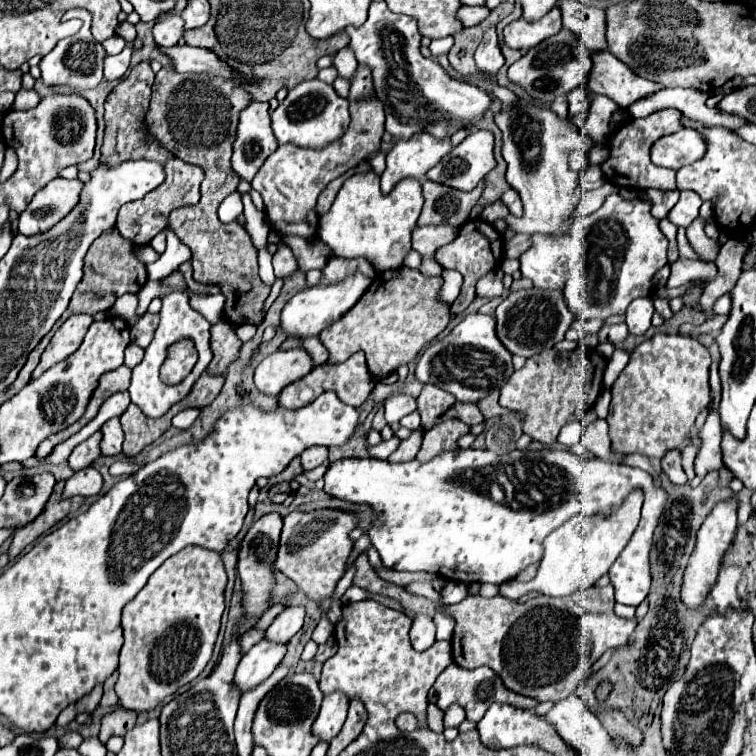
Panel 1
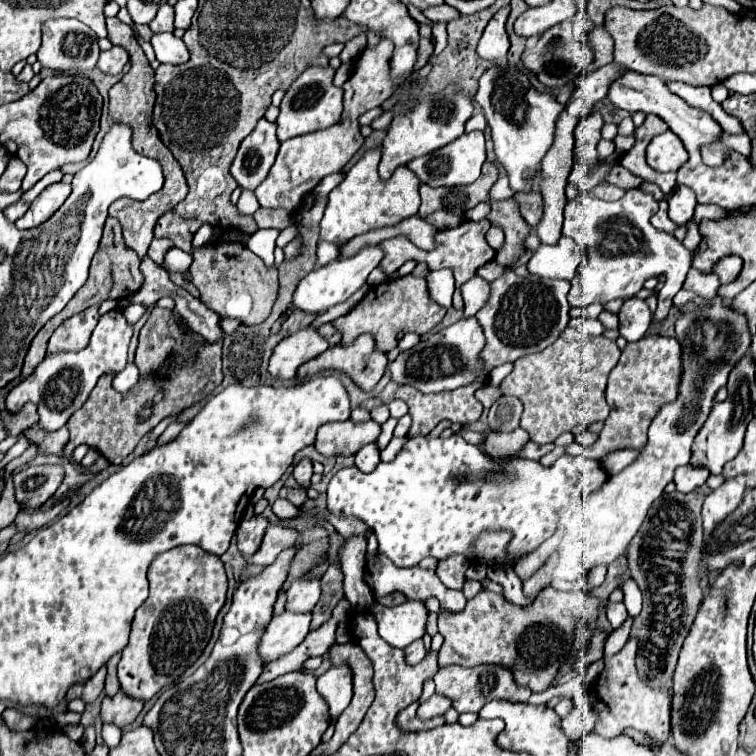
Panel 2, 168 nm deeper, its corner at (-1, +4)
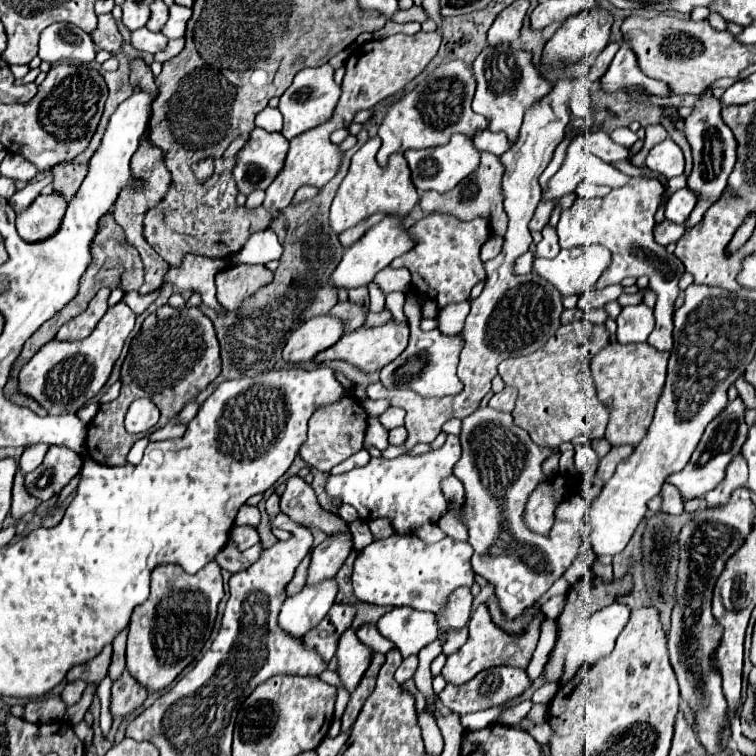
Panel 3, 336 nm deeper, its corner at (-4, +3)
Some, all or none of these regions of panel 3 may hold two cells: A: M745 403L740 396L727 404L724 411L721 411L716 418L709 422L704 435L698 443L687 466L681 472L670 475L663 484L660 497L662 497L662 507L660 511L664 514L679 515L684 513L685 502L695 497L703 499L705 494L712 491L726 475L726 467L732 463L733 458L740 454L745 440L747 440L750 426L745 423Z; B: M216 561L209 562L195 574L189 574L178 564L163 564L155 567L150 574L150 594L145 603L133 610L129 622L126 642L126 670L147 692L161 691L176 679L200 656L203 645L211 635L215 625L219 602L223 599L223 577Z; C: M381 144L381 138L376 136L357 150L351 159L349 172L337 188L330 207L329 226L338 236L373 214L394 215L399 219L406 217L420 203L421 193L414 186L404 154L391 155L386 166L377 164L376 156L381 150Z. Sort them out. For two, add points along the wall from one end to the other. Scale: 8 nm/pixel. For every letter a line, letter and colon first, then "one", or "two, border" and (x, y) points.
A: two, border (666, 482), (670, 482), (675, 486), (685, 501)
B: one
C: one

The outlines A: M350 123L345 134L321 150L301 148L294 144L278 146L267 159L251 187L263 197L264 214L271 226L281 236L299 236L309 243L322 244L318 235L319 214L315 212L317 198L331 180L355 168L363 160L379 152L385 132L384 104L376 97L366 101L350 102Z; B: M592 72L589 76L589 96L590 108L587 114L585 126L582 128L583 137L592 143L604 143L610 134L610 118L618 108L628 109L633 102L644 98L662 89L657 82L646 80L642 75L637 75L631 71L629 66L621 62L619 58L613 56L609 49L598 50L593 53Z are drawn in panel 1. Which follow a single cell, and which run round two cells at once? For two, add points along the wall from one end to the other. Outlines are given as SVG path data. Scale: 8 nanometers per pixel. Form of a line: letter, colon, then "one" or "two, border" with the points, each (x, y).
A: one
B: two, border (589, 91), (602, 93), (610, 97), (619, 107)

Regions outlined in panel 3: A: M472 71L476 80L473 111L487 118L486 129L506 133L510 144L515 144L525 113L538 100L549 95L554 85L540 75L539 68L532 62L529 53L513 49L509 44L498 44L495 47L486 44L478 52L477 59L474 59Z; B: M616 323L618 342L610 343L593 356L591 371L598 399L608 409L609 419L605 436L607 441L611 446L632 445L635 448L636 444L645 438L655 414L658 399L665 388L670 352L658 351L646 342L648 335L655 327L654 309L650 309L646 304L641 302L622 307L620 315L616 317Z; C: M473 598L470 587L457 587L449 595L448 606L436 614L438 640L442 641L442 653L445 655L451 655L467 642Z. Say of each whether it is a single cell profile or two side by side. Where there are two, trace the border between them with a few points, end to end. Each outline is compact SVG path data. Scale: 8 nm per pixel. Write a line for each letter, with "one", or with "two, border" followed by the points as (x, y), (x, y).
A: one
B: two, border (617, 342), (631, 342), (645, 342)
C: two, border (467, 624), (456, 628), (439, 629)

